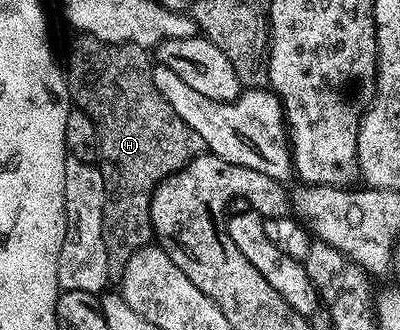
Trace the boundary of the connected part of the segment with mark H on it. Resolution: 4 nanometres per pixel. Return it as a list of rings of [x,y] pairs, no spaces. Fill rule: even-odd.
[[[86,35],[76,38],[71,45],[71,54],[68,55],[67,61],[65,57],[65,76],[74,108],[93,119],[99,136],[97,164],[105,179],[107,192],[107,202],[103,208],[105,255],[109,255],[109,271],[112,275],[119,275],[122,274],[125,263],[133,259],[135,252],[152,244],[151,200],[155,189],[169,175],[189,164],[194,157],[200,157],[205,152],[205,146],[201,135],[197,135],[197,131],[193,131],[193,127],[189,127],[189,123],[185,123],[181,115],[177,115],[177,111],[169,107],[165,95],[157,91],[151,78],[153,65],[144,46],[114,45]]]

